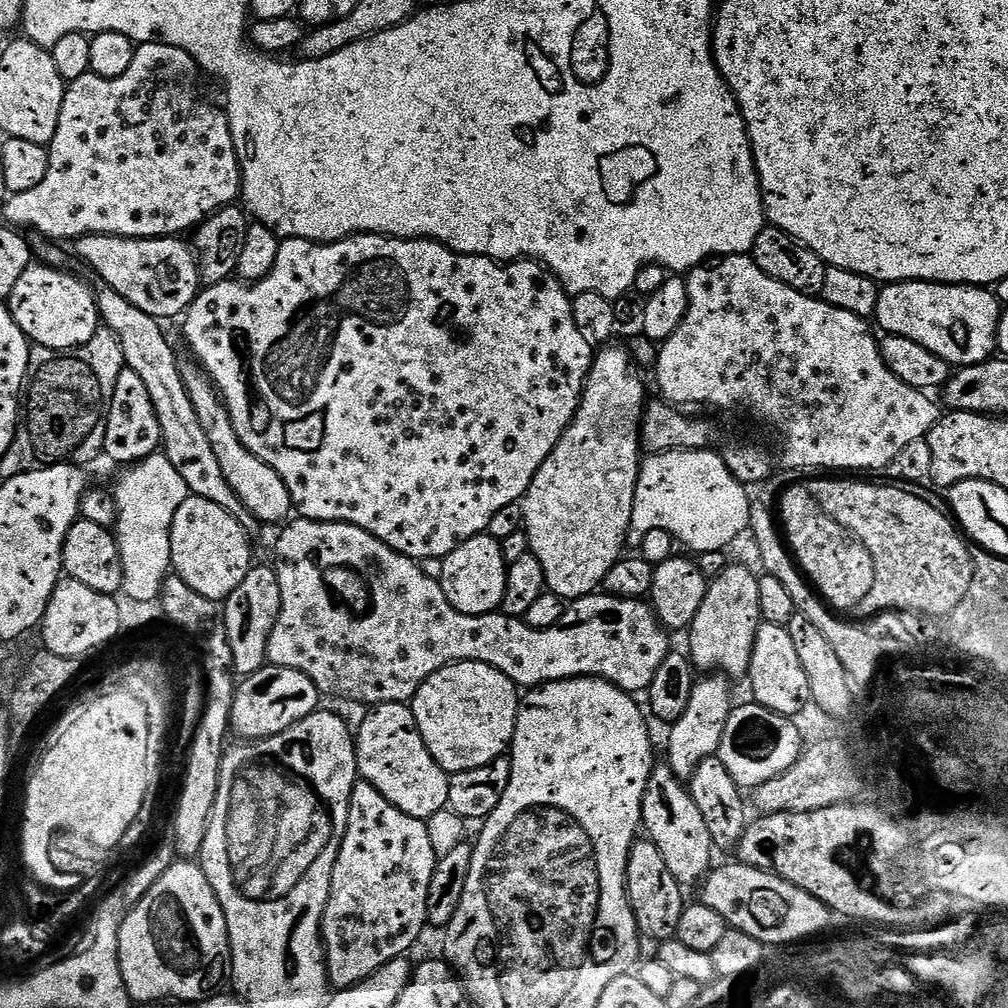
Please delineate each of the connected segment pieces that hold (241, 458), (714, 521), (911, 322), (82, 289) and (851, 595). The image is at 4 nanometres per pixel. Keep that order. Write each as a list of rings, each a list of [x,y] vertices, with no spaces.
[[[186,358],[180,360],[180,373],[182,382],[188,391],[190,402],[198,416],[198,422],[202,422],[202,430],[206,430],[206,438],[210,438],[210,446],[214,446],[214,455],[218,457],[218,462],[222,466],[222,474],[226,474],[226,482],[230,484],[232,490],[240,501],[257,519],[259,523],[274,524],[282,521],[293,511],[292,499],[286,484],[282,478],[266,462],[262,462],[238,438],[238,434],[232,425],[232,419],[228,413],[228,408],[216,387],[212,383],[207,371],[195,359]]]
[[[681,450],[678,452],[658,452],[649,455],[641,463],[638,486],[634,494],[632,521],[628,527],[628,544],[638,546],[650,530],[666,530],[673,541],[685,544],[696,552],[720,552],[727,544],[732,544],[740,535],[749,531],[752,523],[753,501],[748,500],[749,489],[740,483],[728,469],[723,455],[713,450]]]
[[[902,280],[888,282],[881,287],[875,323],[878,322],[889,336],[905,336],[918,346],[926,346],[938,358],[942,358],[949,366],[969,368],[972,364],[984,364],[993,359],[997,351],[996,335],[1000,325],[1002,305],[996,298],[995,291],[984,286],[970,284],[929,284],[927,280]]]
[[[33,262],[28,265],[22,278],[18,278],[18,286],[14,286],[6,301],[22,334],[26,334],[33,345],[41,344],[42,347],[48,348],[44,350],[51,350],[56,354],[68,354],[81,348],[86,342],[90,342],[90,338],[94,338],[94,334],[102,326],[100,311],[96,305],[97,293],[92,293],[78,277],[71,276],[70,273],[68,270],[49,268],[43,262]]]
[[[807,487],[788,488],[781,494],[778,520],[797,565],[813,589],[833,609],[856,608],[867,601],[876,581],[872,555],[852,533],[847,532],[836,520],[832,520],[821,510]]]

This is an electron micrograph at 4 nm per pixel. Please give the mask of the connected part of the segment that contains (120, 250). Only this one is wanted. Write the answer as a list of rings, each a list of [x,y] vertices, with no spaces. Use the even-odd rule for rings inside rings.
[[[82,236],[75,241],[76,252],[101,276],[107,287],[113,288],[126,302],[138,306],[146,314],[155,316],[161,322],[167,322],[171,316],[187,313],[188,307],[202,291],[200,265],[195,251],[183,244],[180,238],[149,238],[137,240],[134,236]]]

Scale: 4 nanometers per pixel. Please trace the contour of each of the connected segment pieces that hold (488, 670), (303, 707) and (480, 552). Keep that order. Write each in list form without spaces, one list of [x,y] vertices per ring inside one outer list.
[[[458,660],[430,674],[426,682],[422,682],[416,697],[410,702],[410,707],[416,719],[416,728],[422,734],[430,754],[442,771],[451,774],[486,766],[509,751],[512,735],[516,729],[516,719],[520,713],[521,699],[518,686],[494,666],[482,662]]]
[[[268,664],[252,676],[239,681],[236,697],[232,703],[231,731],[236,732],[244,742],[264,740],[267,736],[282,734],[302,718],[321,707],[322,693],[302,670],[290,670],[290,666]]]
[[[481,534],[462,542],[444,557],[440,585],[454,610],[471,616],[497,611],[503,605],[508,581],[509,561],[504,559],[504,545],[492,534]]]

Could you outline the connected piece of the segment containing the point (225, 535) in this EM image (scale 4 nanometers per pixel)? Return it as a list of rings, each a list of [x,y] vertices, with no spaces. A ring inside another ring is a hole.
[[[189,494],[174,514],[170,534],[171,567],[198,594],[207,600],[223,602],[254,567],[249,533],[222,506]]]

